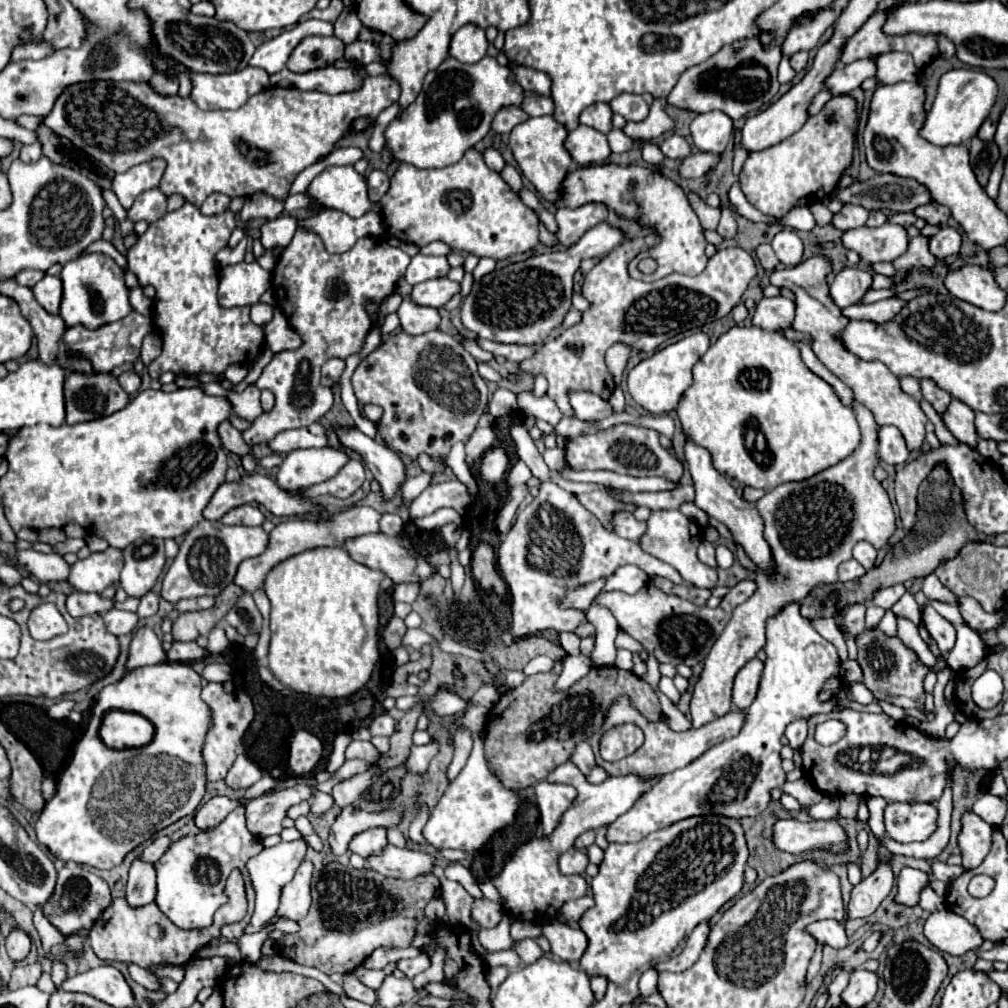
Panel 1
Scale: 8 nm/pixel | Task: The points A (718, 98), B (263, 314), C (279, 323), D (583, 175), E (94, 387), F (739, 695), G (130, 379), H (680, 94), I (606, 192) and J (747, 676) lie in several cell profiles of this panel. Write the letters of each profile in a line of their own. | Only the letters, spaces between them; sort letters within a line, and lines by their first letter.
A H
B
C
D I
E
F J
G

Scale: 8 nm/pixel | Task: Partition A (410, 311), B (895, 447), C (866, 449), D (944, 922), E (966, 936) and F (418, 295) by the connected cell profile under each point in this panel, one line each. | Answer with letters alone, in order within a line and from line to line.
A
B
C
D E
F

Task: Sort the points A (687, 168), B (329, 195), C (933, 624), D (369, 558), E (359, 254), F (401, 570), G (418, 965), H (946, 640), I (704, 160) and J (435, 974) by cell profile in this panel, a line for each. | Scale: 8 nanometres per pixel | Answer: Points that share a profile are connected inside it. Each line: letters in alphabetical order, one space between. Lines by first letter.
A I
B
C H
D F
E
G
J

